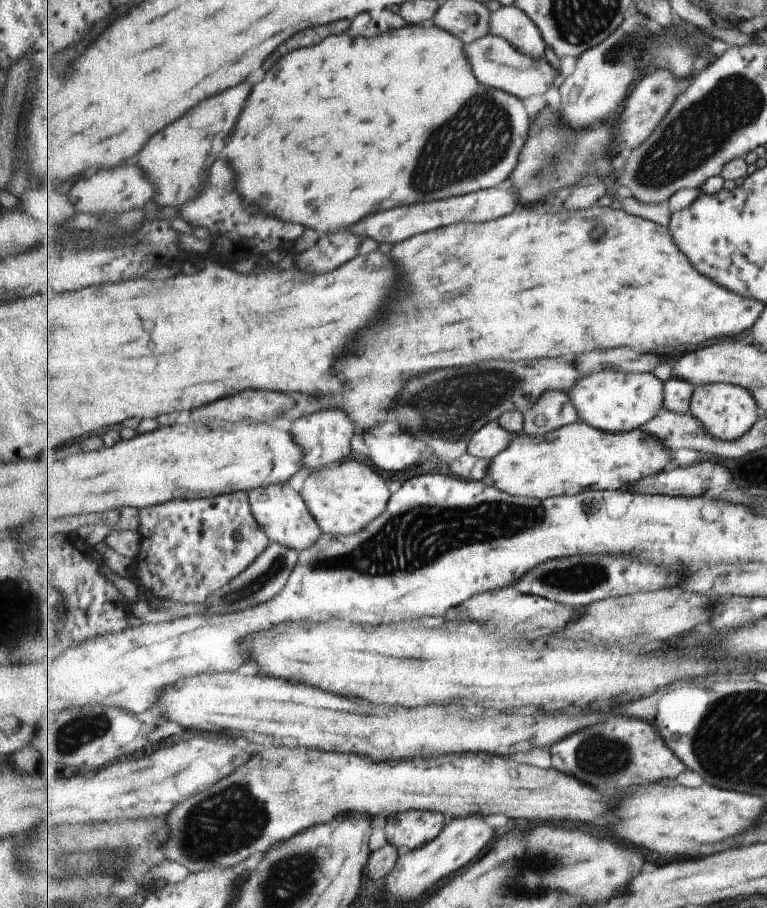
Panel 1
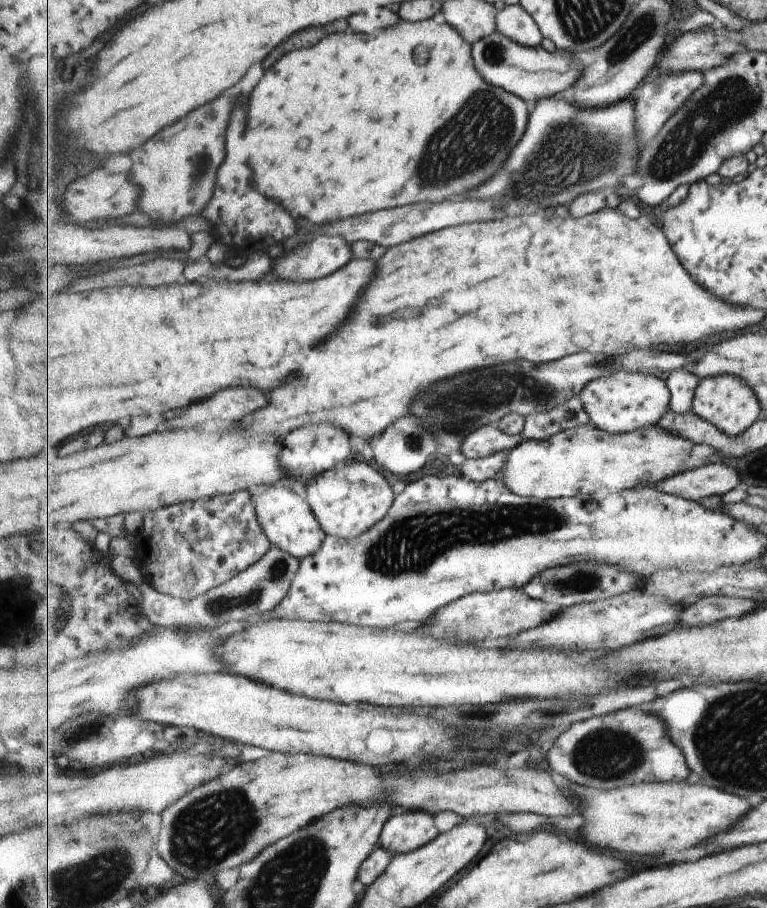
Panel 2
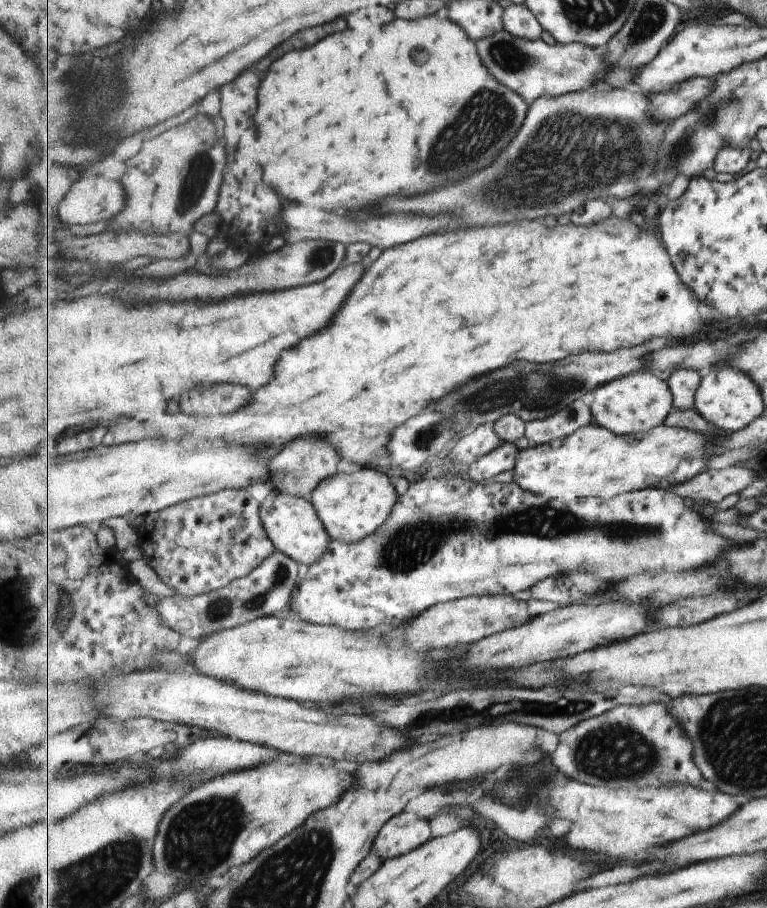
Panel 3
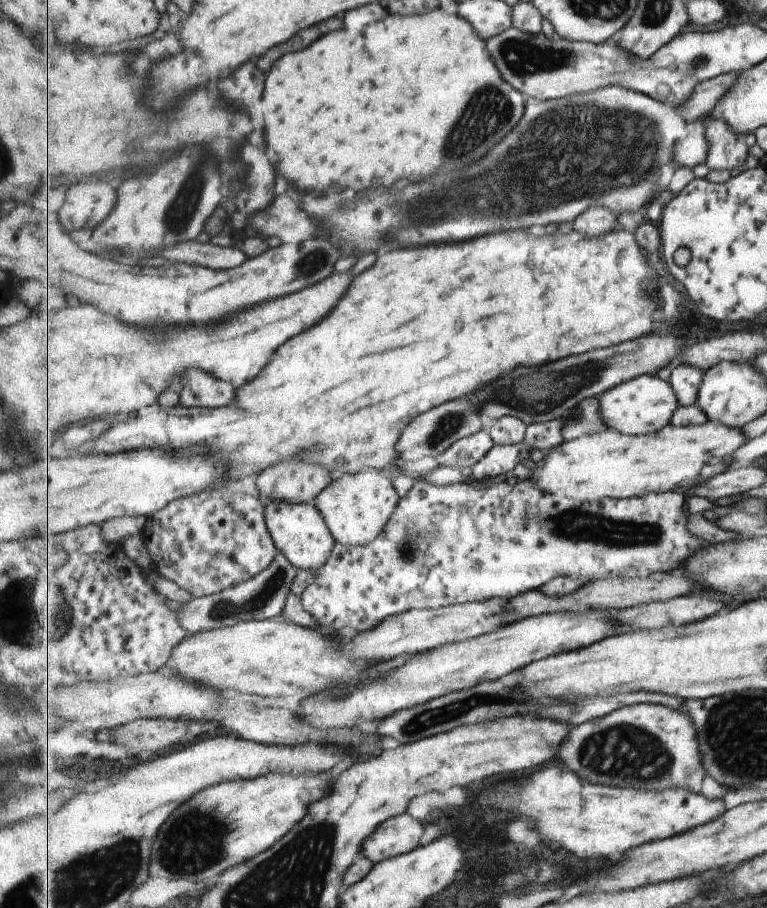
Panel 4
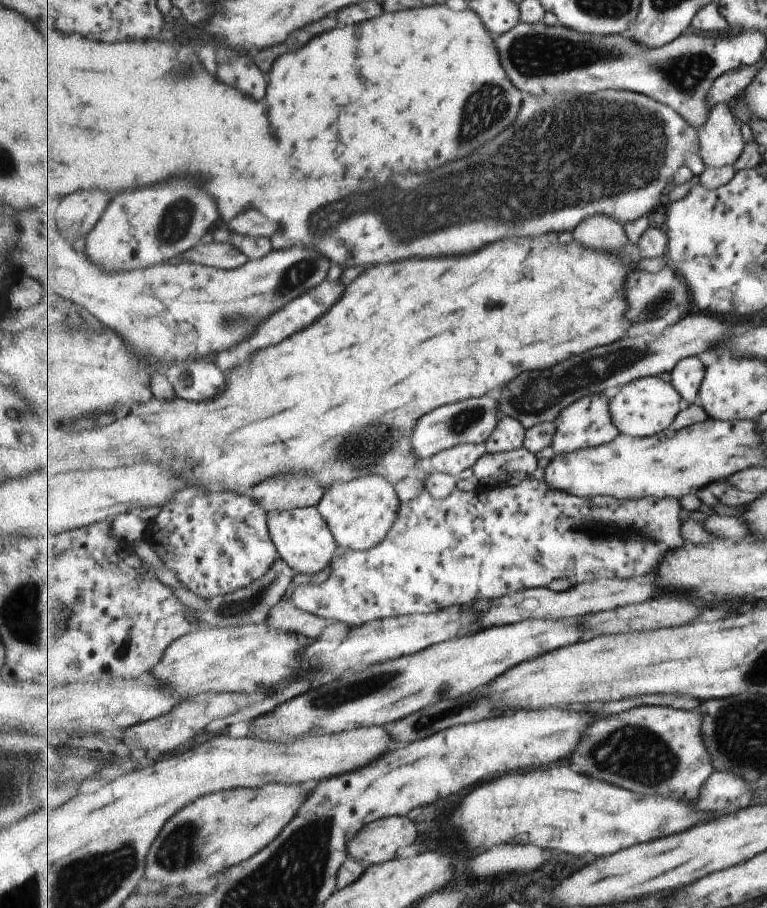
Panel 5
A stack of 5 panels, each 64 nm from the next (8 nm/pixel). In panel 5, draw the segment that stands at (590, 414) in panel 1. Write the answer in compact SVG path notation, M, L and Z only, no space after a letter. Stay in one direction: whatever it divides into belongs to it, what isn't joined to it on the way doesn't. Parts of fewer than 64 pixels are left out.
M650 376L640 378L631 384L611 393L612 404L610 411L612 419L621 434L630 437L650 437L661 434L671 428L677 416L685 407L685 400L672 382L665 382L663 378Z

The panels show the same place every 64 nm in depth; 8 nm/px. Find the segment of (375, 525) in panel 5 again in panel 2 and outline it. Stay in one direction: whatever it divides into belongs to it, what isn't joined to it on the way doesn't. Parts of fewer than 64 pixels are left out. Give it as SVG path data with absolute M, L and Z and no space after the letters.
M358 458L341 470L335 468L314 478L307 485L306 494L326 534L345 540L360 537L379 525L388 516L397 496L379 468Z

